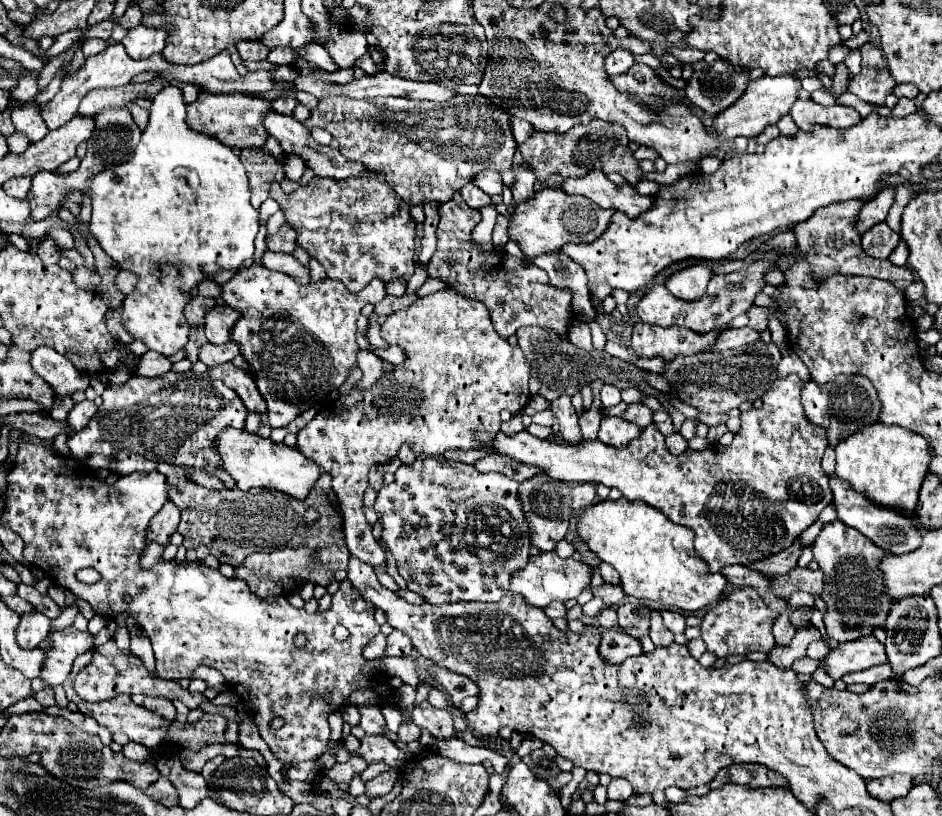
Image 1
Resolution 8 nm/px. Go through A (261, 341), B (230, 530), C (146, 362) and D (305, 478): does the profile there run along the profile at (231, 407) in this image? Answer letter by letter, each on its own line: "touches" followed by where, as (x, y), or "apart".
A: apart
B: touches (173, 465)
C: touches (152, 376)
D: touches (223, 429)

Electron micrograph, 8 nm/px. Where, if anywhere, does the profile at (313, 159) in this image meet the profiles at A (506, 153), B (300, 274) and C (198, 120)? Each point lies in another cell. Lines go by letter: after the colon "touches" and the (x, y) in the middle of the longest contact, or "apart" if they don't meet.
A: touches (353, 160)
B: apart
C: touches (263, 123)

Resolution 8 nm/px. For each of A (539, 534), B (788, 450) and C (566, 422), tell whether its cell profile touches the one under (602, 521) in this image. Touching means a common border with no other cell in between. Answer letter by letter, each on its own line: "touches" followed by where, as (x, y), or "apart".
A: touches (585, 507)
B: touches (675, 524)
C: apart

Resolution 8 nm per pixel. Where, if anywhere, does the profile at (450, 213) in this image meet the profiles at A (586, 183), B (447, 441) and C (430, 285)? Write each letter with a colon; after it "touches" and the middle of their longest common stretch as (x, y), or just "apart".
A: apart
B: touches (486, 309)
C: touches (439, 279)

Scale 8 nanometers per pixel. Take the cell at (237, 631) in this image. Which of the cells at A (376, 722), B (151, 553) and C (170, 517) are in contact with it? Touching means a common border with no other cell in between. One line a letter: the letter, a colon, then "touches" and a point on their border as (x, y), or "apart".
A: touches (370, 706)
B: touches (140, 558)
C: touches (150, 520)

